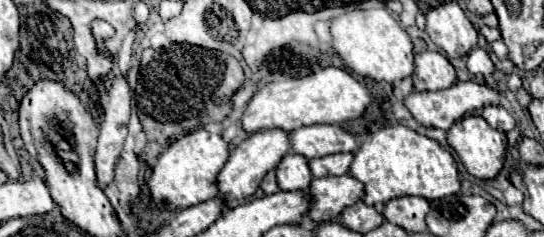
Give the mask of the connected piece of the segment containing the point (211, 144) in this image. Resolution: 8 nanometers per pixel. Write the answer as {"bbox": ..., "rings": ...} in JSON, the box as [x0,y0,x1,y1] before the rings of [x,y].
{"bbox":[149,128,229,210],"rings":[[[205,128],[185,134],[173,142],[153,164],[153,174],[149,188],[153,194],[153,204],[165,202],[173,210],[195,206],[203,200],[217,196],[217,176],[229,158],[229,142],[221,134],[213,134]]]}

